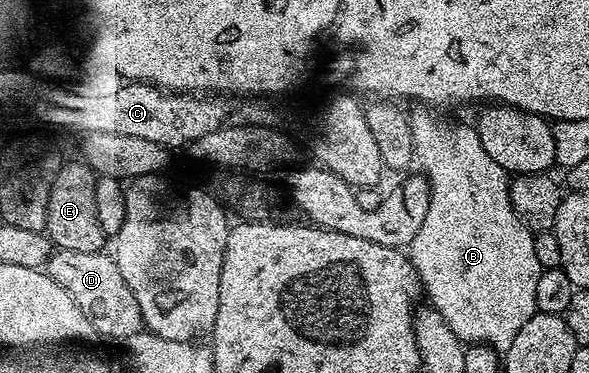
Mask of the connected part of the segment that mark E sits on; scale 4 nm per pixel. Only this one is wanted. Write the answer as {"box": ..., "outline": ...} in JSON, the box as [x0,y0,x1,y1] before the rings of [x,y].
{"box":[44,160,107,252],"outline":[[[83,160],[66,161],[51,184],[51,192],[47,196],[47,224],[44,233],[48,234],[50,242],[59,250],[71,252],[102,252],[106,249],[107,235],[99,228],[99,215],[95,213],[95,184],[98,175]]]}

